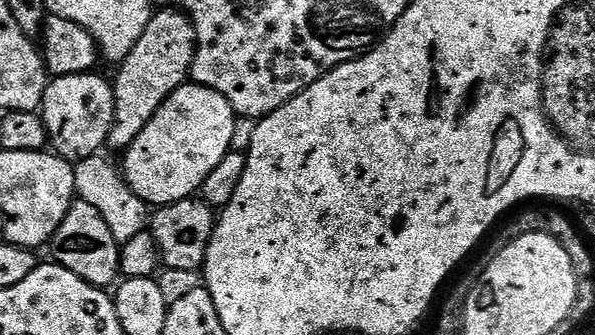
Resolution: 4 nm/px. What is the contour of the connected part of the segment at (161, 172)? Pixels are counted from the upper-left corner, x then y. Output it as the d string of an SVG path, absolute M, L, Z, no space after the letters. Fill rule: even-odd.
M187 82L154 111L154 116L126 147L123 155L126 157L120 163L121 175L125 176L127 186L148 206L191 199L201 189L208 174L212 174L212 170L216 170L216 166L220 166L222 159L232 151L235 127L236 113L224 94L203 84Z

